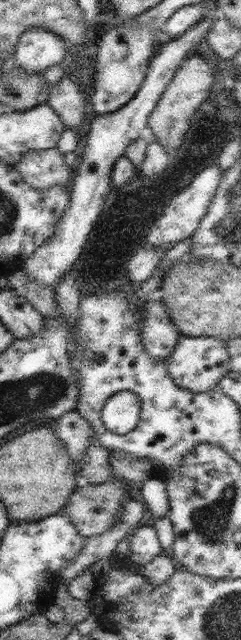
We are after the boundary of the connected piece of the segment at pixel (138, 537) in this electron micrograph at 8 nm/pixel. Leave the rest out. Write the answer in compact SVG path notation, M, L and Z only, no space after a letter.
M148 521L141 523L130 535L130 561L144 566L160 556L164 550L161 547L156 529Z

